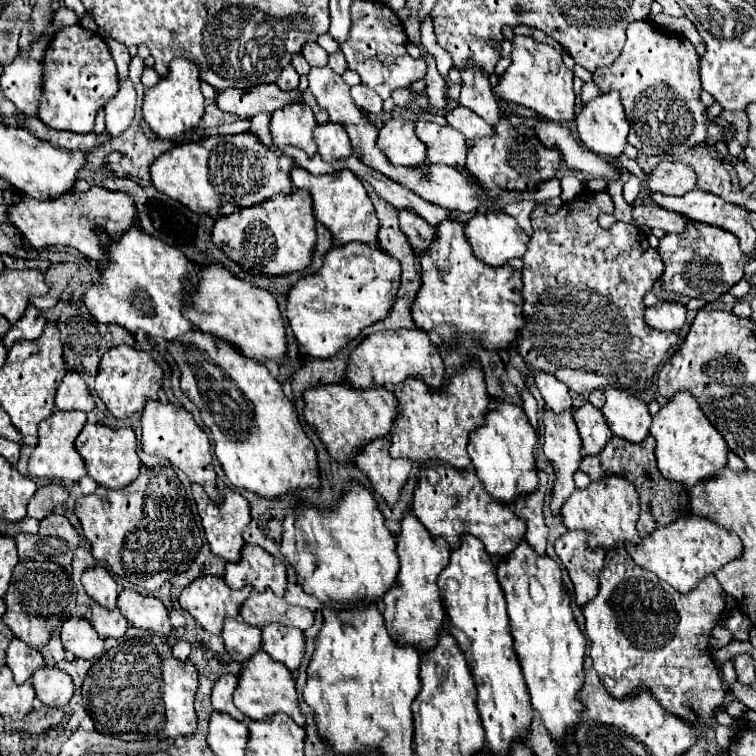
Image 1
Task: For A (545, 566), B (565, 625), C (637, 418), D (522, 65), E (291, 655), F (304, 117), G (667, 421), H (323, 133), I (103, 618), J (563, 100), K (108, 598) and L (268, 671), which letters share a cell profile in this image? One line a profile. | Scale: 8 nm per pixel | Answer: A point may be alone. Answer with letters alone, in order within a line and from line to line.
A B
C
D J
E
F
G
H
I
K
L

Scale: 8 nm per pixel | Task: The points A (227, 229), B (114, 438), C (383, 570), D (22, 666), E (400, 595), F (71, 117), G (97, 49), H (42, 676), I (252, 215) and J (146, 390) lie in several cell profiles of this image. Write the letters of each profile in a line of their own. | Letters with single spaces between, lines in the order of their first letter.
A I
B
C
D
E
F G
H
J

